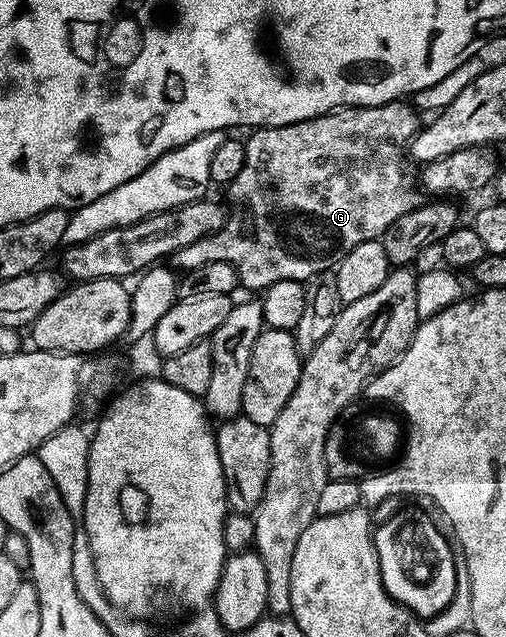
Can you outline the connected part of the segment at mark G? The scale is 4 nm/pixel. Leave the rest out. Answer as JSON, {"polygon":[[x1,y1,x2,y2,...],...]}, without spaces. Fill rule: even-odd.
{"polygon":[[398,101,375,105,374,107,339,107,335,111,329,111,326,115,316,115,315,118,307,121,299,121,291,125,279,125,278,127,256,128,250,134,253,136,244,140,245,164,239,173,239,177,235,177,235,181,231,181,227,185,227,191,237,195,238,201,241,202,241,227,237,223,230,222,217,234,195,241,191,246,184,247,182,251,176,251,171,257,172,266,190,271,199,265,207,265,211,261,227,261,237,269,240,286,242,288,250,287,251,290,257,291,256,293,264,292,266,287,275,285,275,281,291,281,292,279,308,281,312,275,324,275,330,269,336,268,341,259,347,257,347,253,351,253,351,249,355,249,355,245,359,245,363,241,380,239,381,234,391,225,391,221,395,221,403,213,421,206,423,195,415,186,414,176,412,179,411,176,405,175,407,148,409,142,413,140,413,136,419,130,417,118,419,118,418,112,408,102]]}

